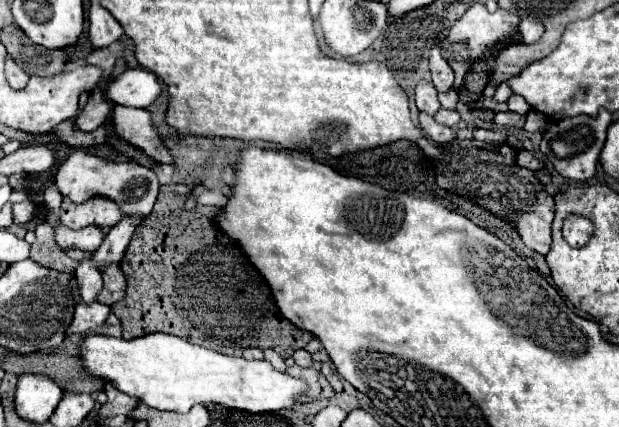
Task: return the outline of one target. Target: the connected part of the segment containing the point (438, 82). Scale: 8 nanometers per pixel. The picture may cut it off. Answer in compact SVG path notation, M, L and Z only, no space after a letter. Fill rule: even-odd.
M430 52L430 72L432 72L432 84L438 92L448 92L454 84L454 72L448 66L448 62L440 56L440 52Z

